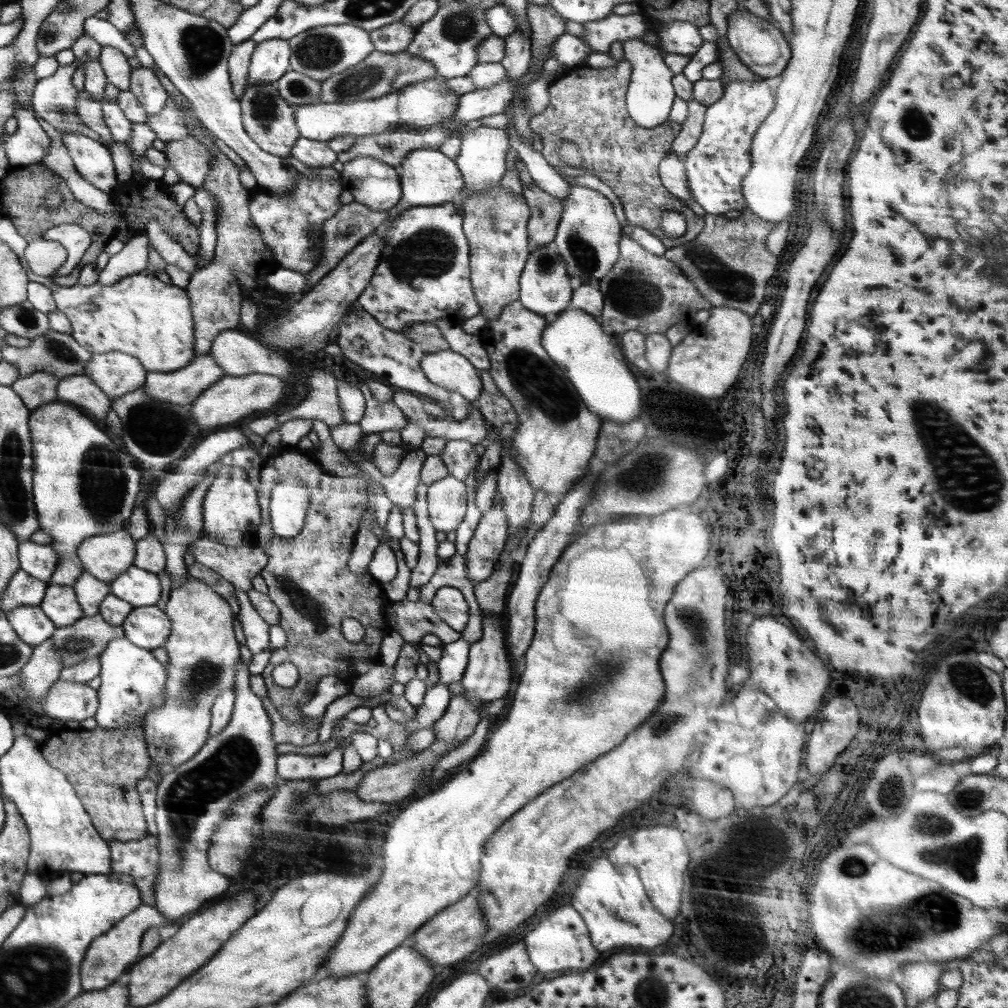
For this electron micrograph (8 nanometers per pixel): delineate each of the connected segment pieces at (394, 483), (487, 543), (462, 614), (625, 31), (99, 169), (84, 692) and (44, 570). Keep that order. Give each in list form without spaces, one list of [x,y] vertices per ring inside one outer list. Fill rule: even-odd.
[[[419,448],[407,452],[400,467],[390,476],[384,476],[373,462],[365,459],[353,463],[360,471],[372,475],[372,479],[384,487],[386,496],[393,504],[413,508],[417,495],[416,487],[421,482],[421,468],[426,456]]]
[[[497,494],[493,500],[490,510],[482,513],[482,518],[469,542],[470,550],[465,554],[469,579],[474,583],[486,580],[494,570],[496,561],[500,553],[504,550],[504,545],[508,541],[508,519],[503,507],[503,498]]]
[[[443,586],[436,591],[431,605],[438,618],[453,630],[462,633],[464,627],[468,625],[469,606],[461,590]]]
[[[612,13],[600,20],[583,23],[585,34],[578,36],[584,39],[593,52],[607,52],[612,42],[640,39],[647,31],[646,18],[641,13],[618,16]]]
[[[78,133],[62,135],[62,142],[72,158],[77,174],[98,190],[113,194],[120,184],[111,152],[100,142]]]
[[[58,680],[42,699],[40,708],[53,719],[81,723],[96,716],[100,696],[86,683]]]
[[[30,540],[21,541],[19,554],[22,570],[38,580],[50,583],[61,560],[61,555],[52,545],[38,544]]]

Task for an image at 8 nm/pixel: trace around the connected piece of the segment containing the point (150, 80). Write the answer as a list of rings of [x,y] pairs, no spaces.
[[[140,66],[132,69],[130,76],[129,90],[135,94],[142,108],[149,115],[160,112],[169,96],[154,74],[154,70]]]

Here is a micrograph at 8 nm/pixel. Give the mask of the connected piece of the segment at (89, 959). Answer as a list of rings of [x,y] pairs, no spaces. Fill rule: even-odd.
[[[141,905],[133,913],[119,920],[108,932],[98,936],[88,947],[81,964],[81,987],[85,991],[97,991],[106,989],[115,980],[126,973],[140,956],[141,942],[148,930],[161,926],[167,926],[170,922],[164,922],[163,915],[153,906]]]

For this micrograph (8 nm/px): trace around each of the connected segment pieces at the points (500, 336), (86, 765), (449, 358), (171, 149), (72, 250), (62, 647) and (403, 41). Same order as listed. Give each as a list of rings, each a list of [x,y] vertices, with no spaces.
[[[519,300],[508,303],[499,317],[488,320],[480,334],[484,348],[490,356],[490,376],[502,394],[511,402],[517,412],[518,429],[513,436],[514,460],[524,470],[528,482],[535,494],[542,489],[548,494],[563,495],[581,477],[589,465],[590,458],[595,456],[595,448],[602,424],[601,418],[590,412],[581,399],[576,387],[568,378],[565,369],[557,365],[541,345],[544,329],[547,327],[544,316],[528,310]]]
[[[65,727],[52,731],[42,744],[43,754],[52,766],[62,771],[70,781],[92,824],[102,830],[106,842],[128,842],[148,838],[148,822],[136,791],[136,783],[147,776],[152,760],[148,756],[143,727],[106,730],[69,730]]]
[[[453,350],[426,352],[420,361],[420,368],[430,382],[447,391],[459,392],[468,401],[474,402],[482,392],[482,379],[478,369],[465,356]]]
[[[194,137],[166,142],[166,159],[180,177],[180,182],[194,188],[202,187],[210,174],[212,153]]]
[[[75,223],[53,226],[45,233],[44,240],[59,242],[67,250],[66,262],[56,270],[56,276],[67,277],[78,268],[78,264],[86,254],[86,249],[92,244],[91,235],[91,231]]]
[[[96,614],[90,618],[83,616],[74,625],[57,628],[49,641],[57,648],[64,668],[68,668],[100,656],[112,642],[122,637],[125,637],[125,628],[106,623]]]
[[[400,20],[371,30],[369,35],[376,50],[392,54],[406,50],[416,31],[415,28]]]

